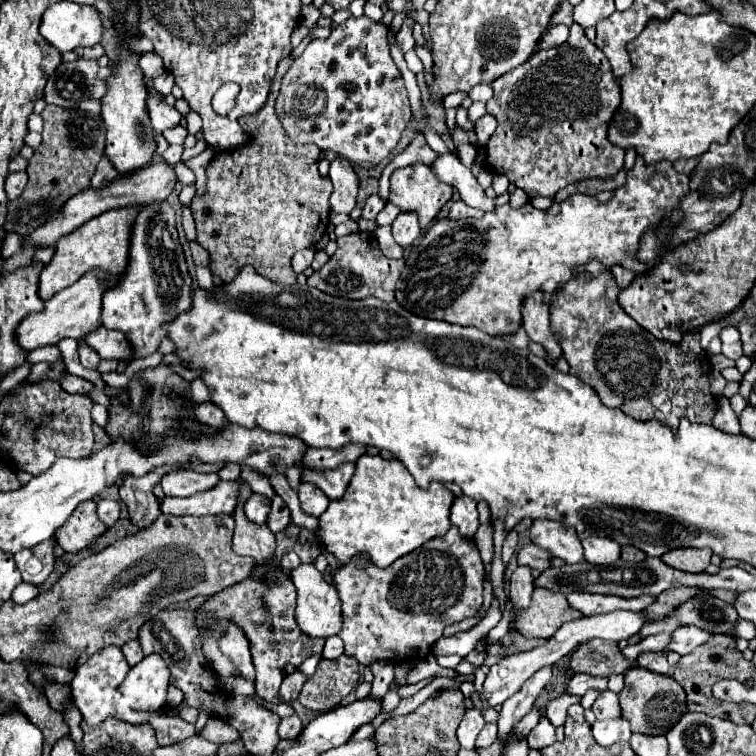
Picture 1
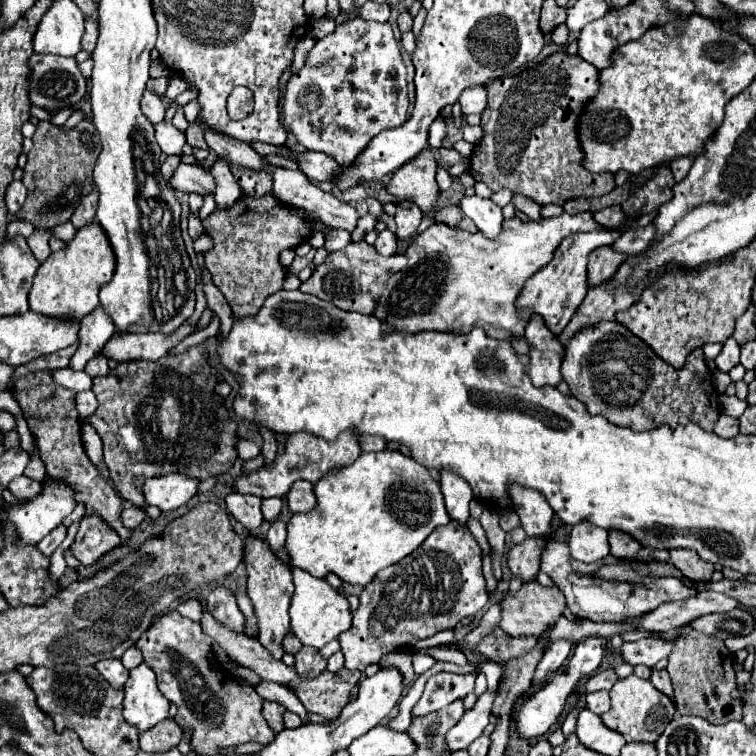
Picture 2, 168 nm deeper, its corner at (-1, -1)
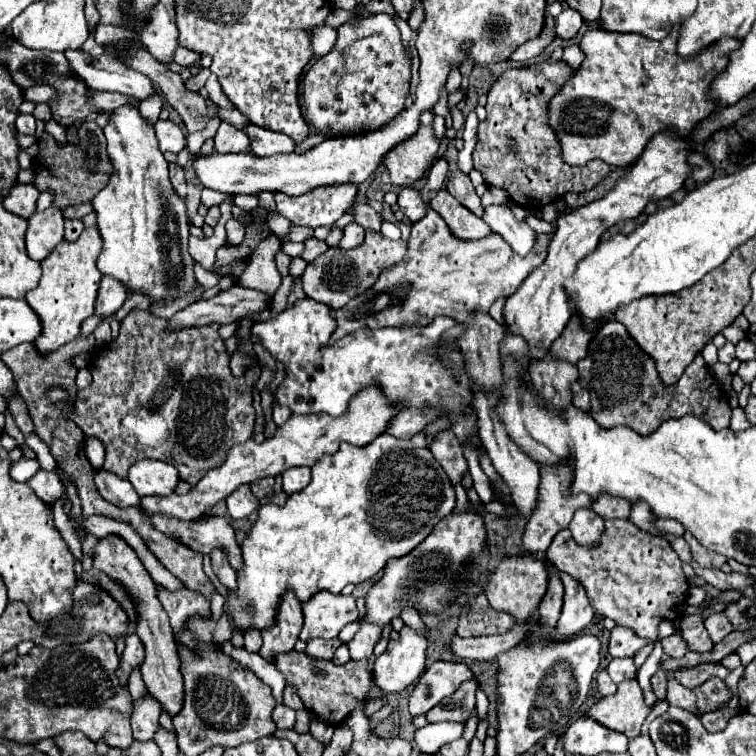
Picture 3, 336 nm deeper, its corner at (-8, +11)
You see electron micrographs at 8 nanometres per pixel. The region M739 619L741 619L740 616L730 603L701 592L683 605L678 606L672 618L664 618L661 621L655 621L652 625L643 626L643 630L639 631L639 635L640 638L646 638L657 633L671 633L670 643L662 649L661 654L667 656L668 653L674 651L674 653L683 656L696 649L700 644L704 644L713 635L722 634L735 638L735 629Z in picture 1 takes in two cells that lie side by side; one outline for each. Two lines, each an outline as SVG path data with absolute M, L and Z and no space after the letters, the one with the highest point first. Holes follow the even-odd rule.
M701 592L678 606L672 618L664 618L652 625L643 626L639 635L640 638L646 638L662 632L670 634L679 626L688 625L706 631L712 636L722 634L735 638L739 619L740 616L730 603Z
M688 625L679 626L671 634L670 643L661 651L664 656L672 651L678 653L678 655L687 655L700 644L704 644L705 641L713 637L712 634L708 634L706 631Z

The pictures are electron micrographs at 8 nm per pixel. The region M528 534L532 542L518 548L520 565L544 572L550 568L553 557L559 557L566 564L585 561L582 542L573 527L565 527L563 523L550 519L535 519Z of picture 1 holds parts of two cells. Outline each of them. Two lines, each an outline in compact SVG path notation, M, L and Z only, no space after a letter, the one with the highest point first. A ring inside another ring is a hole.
M535 519L532 520L528 534L531 543L551 551L553 557L559 557L566 564L585 561L582 542L573 527L565 527L563 523L550 519Z
M534 543L518 548L517 555L520 565L527 565L531 569L537 569L539 572L547 571L553 558L551 551L546 551L541 547L537 547Z

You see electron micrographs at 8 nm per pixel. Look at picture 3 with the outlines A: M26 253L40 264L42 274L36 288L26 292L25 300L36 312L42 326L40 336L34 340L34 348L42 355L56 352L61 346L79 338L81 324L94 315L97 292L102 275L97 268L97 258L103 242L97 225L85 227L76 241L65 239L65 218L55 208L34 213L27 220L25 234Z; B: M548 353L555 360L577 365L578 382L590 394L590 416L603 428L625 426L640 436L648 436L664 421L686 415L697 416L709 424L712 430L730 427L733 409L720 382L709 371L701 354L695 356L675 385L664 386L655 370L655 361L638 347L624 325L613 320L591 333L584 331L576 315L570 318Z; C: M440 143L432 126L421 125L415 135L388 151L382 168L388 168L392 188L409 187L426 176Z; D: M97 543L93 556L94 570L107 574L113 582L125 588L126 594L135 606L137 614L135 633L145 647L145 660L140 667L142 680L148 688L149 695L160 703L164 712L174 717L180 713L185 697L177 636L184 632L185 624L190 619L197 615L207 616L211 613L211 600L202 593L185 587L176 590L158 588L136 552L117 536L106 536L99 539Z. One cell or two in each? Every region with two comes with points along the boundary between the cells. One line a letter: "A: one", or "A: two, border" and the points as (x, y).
A: two, border (64, 239), (51, 251), (39, 263)
B: two, border (593, 333), (588, 342), (585, 355), (577, 364)
C: one
D: two, border (158, 588), (156, 591), (157, 600), (167, 615), (172, 632), (176, 636)

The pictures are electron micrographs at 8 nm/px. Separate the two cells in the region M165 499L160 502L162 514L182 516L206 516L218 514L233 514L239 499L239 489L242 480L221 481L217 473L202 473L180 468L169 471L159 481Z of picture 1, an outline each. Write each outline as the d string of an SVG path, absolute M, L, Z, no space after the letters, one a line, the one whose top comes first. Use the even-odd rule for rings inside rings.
M180 468L169 471L159 481L165 497L191 497L219 483L217 473L202 473Z
M242 480L221 481L214 487L191 497L165 497L160 502L162 514L206 516L233 514L239 499Z

